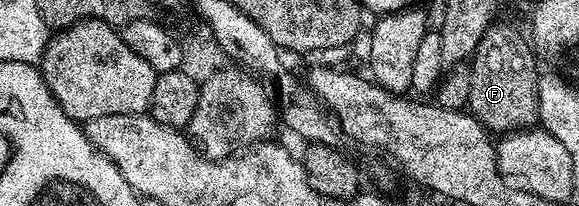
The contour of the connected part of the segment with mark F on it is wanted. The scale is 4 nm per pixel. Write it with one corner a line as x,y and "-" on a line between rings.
491,24
486,34
480,39
474,56
469,62
470,67
470,99
469,112
487,130
495,129
498,135
505,135
511,131
529,129
538,121
538,78
539,70
534,70
535,50
531,42
522,38
518,29
510,25

